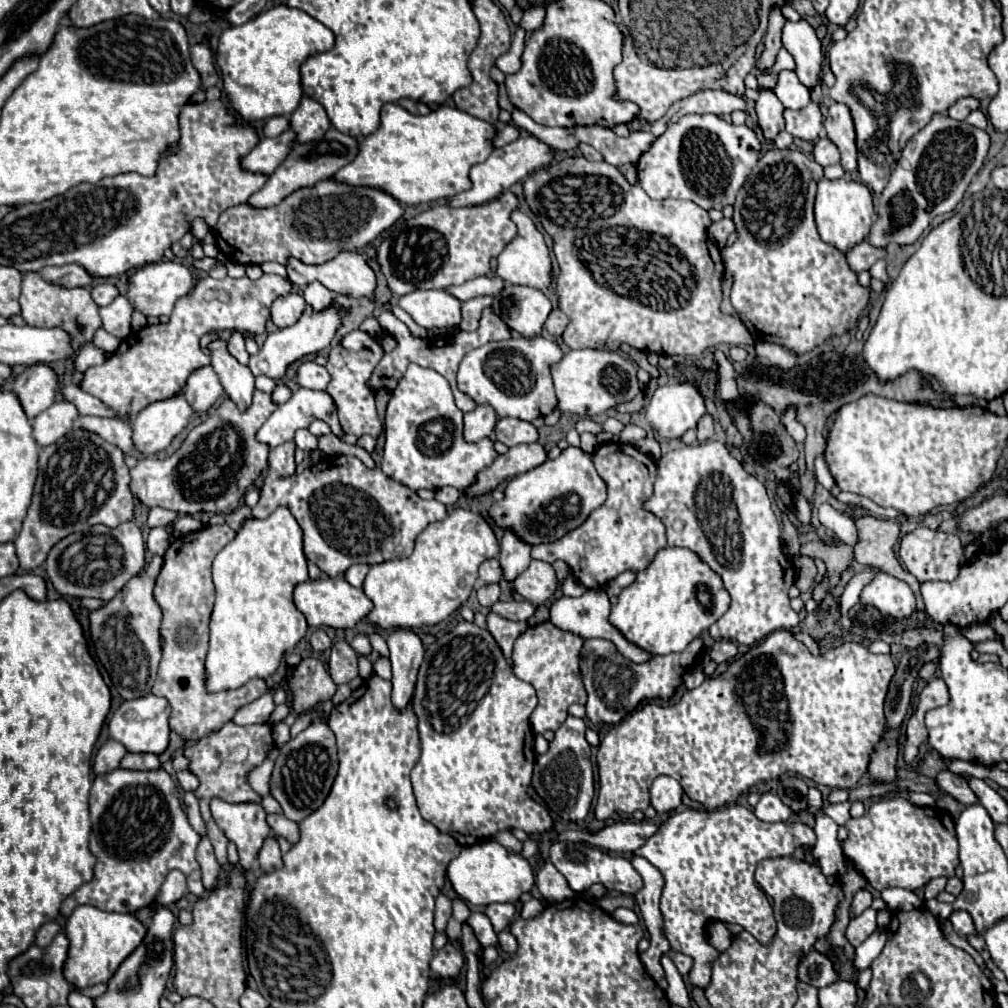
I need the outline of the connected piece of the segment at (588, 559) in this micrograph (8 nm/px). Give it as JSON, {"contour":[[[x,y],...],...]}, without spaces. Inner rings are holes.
{"contour":[[[604,443],[598,445],[598,449],[594,451],[594,465],[600,471],[602,479],[608,485],[608,499],[602,507],[594,509],[588,519],[572,529],[570,533],[566,533],[564,537],[552,541],[552,543],[538,543],[532,547],[532,559],[540,559],[540,561],[548,561],[554,563],[556,559],[562,559],[570,565],[572,575],[588,589],[604,589],[608,581],[612,581],[614,577],[618,577],[622,571],[640,571],[646,569],[646,565],[650,565],[650,561],[654,559],[654,553],[662,547],[666,547],[666,527],[664,523],[652,515],[650,511],[644,509],[644,501],[648,501],[652,497],[652,489],[654,489],[654,479],[656,479],[656,463],[652,457],[640,453],[634,445],[630,443]]]}

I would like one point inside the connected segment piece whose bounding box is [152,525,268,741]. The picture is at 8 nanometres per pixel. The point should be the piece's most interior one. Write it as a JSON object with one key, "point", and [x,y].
{"point":[184,591]}

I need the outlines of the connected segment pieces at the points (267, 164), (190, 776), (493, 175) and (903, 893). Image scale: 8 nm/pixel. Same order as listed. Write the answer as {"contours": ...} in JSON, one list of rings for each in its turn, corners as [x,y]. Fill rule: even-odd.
{"contours":[[[[292,129],[278,137],[272,137],[272,139],[262,137],[260,143],[252,149],[252,153],[248,157],[244,157],[242,165],[248,171],[260,171],[260,173],[272,175],[274,169],[278,169],[278,165],[288,157],[292,143],[296,143]]],[[[188,769],[178,771],[176,777],[178,777],[178,781],[180,781],[180,785],[182,785],[184,791],[194,791],[198,787],[198,777],[194,777],[194,773],[188,771]]],[[[526,135],[526,137],[518,137],[516,141],[504,145],[504,147],[498,147],[492,151],[492,155],[484,161],[484,163],[478,163],[470,169],[470,181],[472,181],[472,189],[470,191],[464,191],[464,193],[458,193],[454,197],[448,199],[448,205],[452,207],[472,207],[472,205],[480,205],[480,203],[486,203],[494,197],[498,197],[500,193],[508,191],[510,185],[526,179],[530,173],[534,173],[536,169],[540,167],[548,167],[554,159],[554,149],[550,145],[546,145],[544,141],[536,139],[534,135]]],[[[884,889],[882,899],[892,911],[910,911],[910,909],[920,909],[924,901],[908,889]]]]}

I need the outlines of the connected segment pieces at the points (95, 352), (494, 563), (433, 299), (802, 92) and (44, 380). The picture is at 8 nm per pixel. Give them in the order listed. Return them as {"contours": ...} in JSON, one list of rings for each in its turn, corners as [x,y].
{"contours":[[[[86,343],[86,345],[80,349],[78,357],[74,359],[74,369],[84,373],[84,371],[86,371],[88,367],[92,367],[92,365],[102,365],[102,361],[106,361],[104,351],[96,349],[92,343]]],[[[494,557],[494,559],[486,559],[482,565],[480,565],[480,579],[484,583],[498,583],[504,579],[504,569],[500,565],[500,561]]],[[[418,289],[398,299],[398,305],[424,329],[460,325],[460,301],[442,289]]],[[[780,71],[772,91],[788,109],[802,109],[810,103],[810,89],[800,83],[796,71]]],[[[30,365],[16,377],[12,391],[18,395],[26,415],[34,419],[54,403],[58,393],[58,375],[50,365]]]]}

